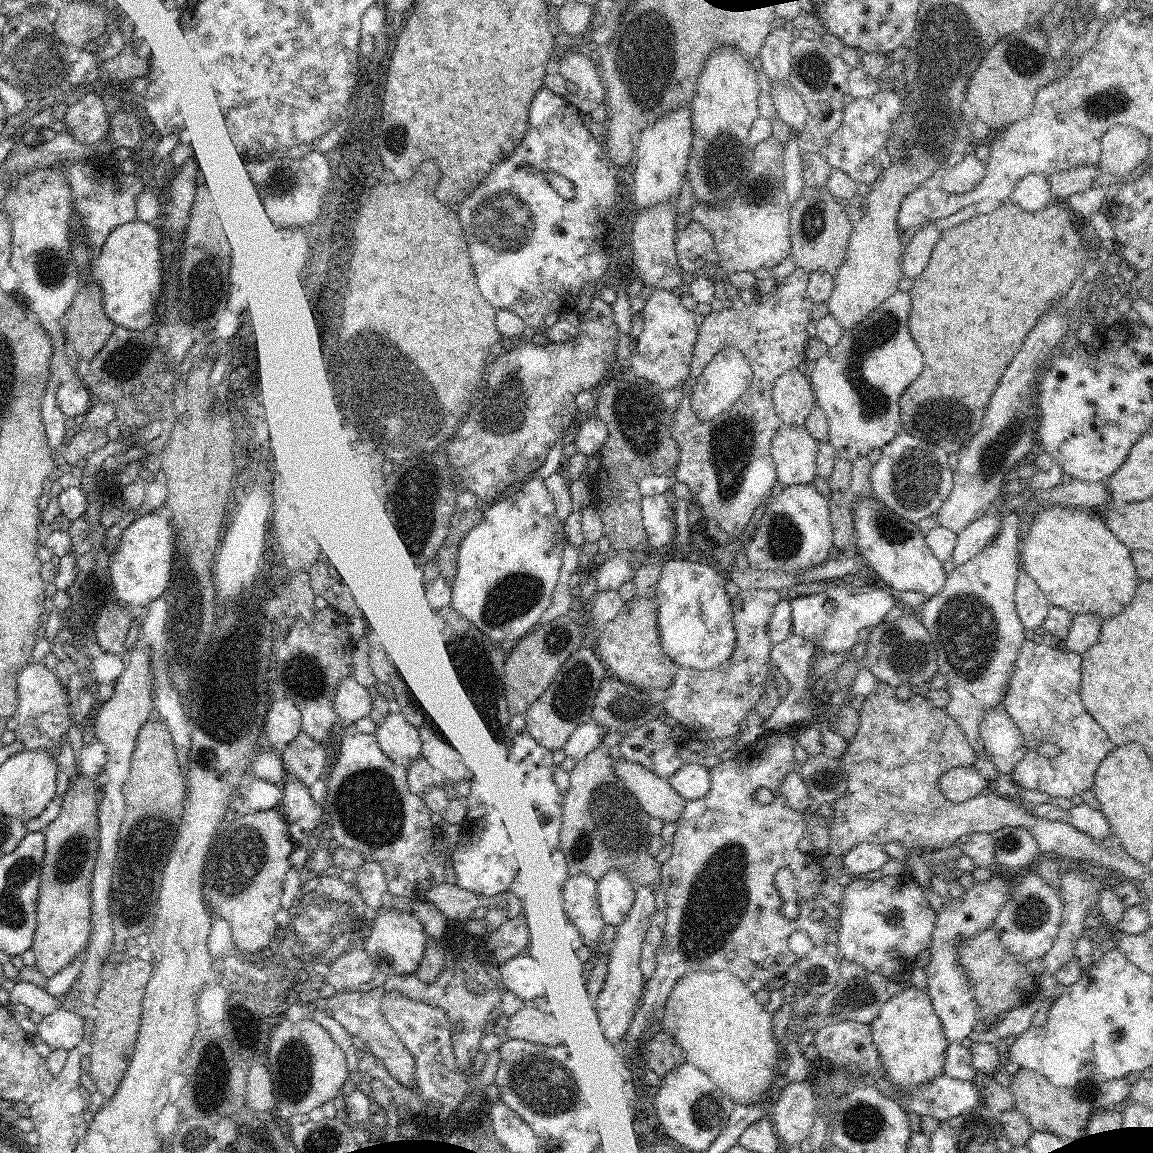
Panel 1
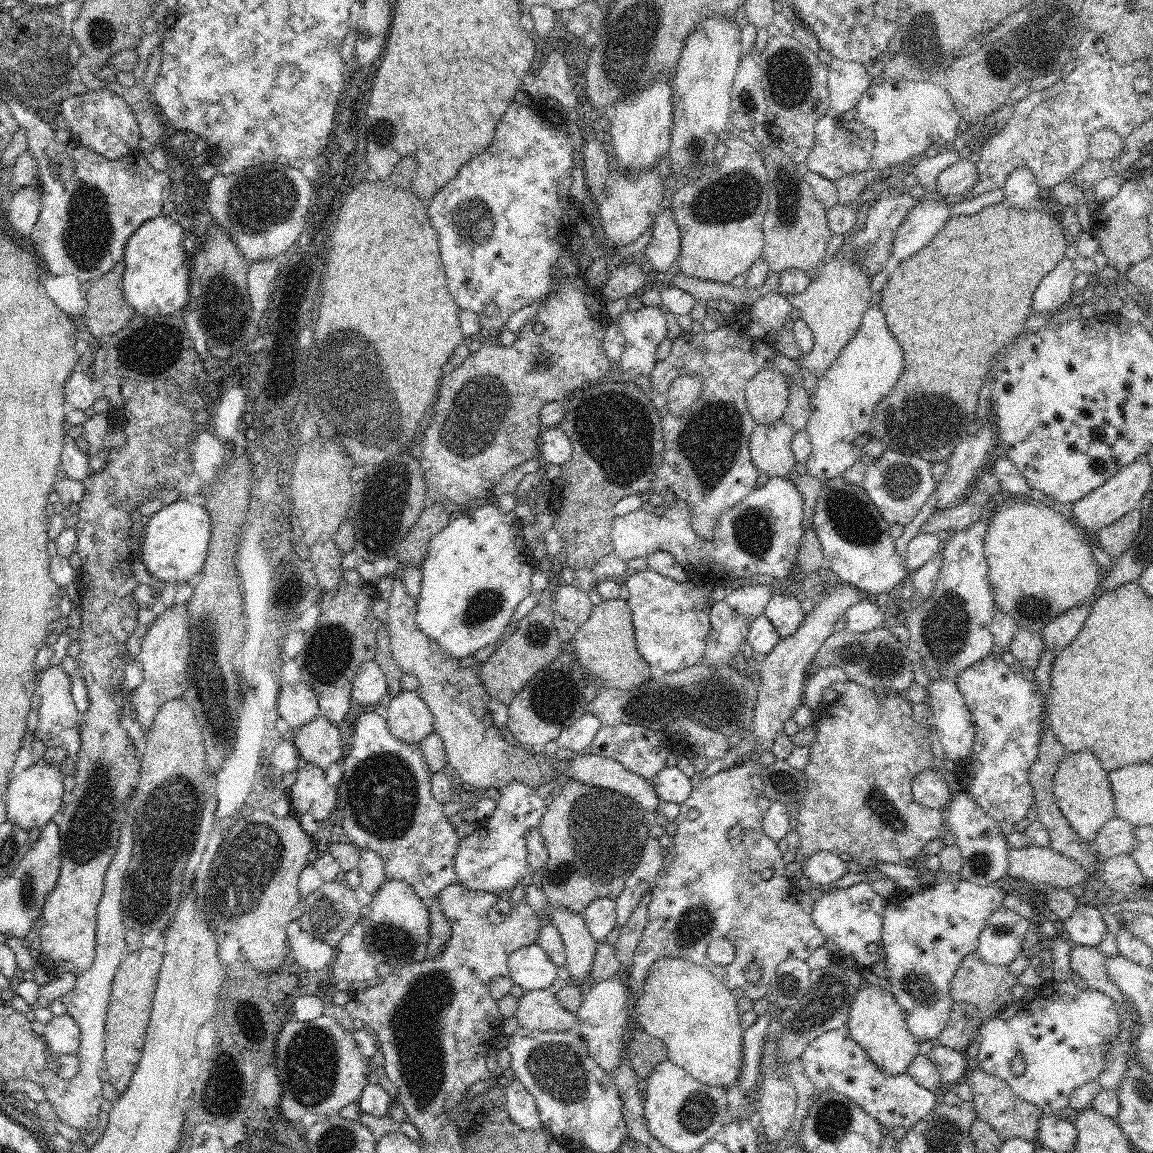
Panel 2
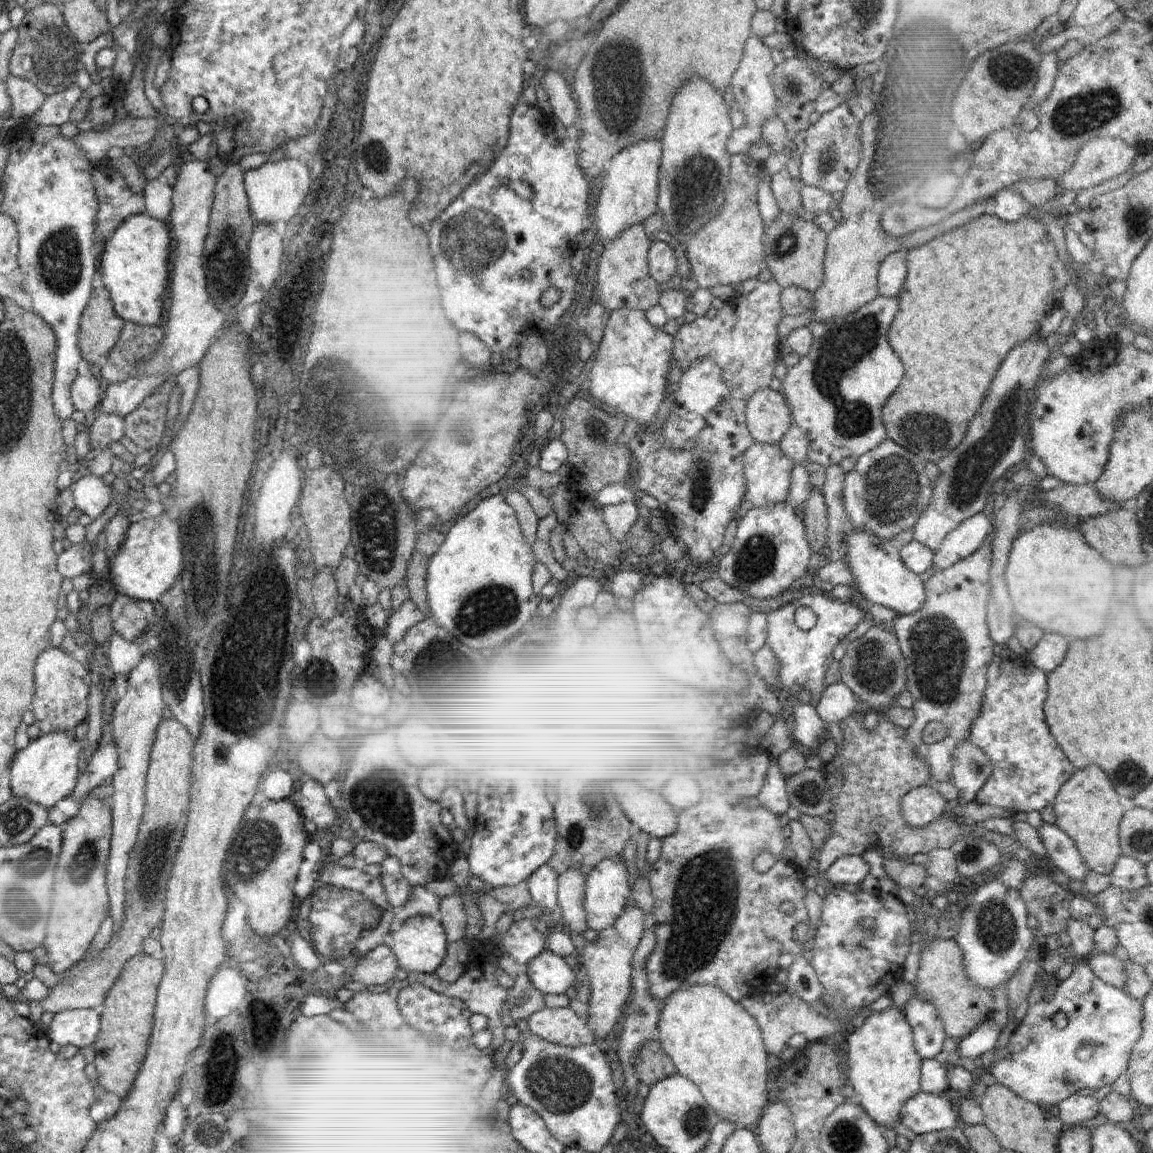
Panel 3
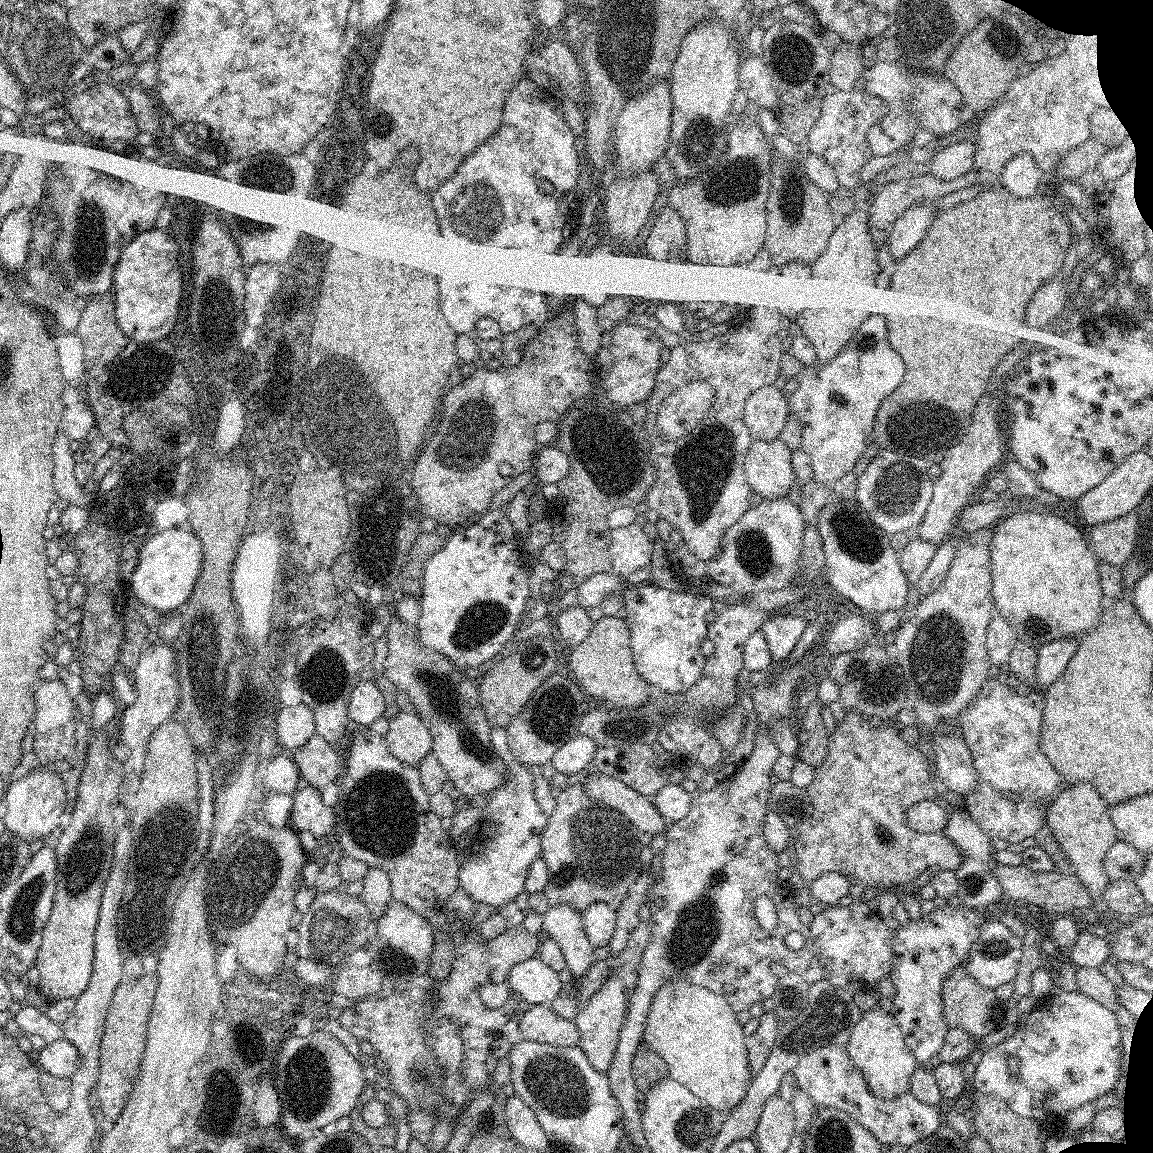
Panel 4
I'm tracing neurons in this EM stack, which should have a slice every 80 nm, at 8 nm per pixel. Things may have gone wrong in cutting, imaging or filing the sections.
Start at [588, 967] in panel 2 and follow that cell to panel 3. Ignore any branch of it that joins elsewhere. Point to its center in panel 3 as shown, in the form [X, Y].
[571, 886]

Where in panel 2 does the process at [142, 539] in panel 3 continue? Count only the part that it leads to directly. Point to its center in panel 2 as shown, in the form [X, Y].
[176, 546]

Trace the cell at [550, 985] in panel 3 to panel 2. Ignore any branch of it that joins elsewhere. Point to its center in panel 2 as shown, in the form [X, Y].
[531, 968]

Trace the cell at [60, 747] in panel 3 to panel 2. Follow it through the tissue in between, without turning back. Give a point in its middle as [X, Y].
[34, 798]

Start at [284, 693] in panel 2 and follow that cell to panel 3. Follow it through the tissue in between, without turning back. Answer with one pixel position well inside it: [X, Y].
[302, 721]

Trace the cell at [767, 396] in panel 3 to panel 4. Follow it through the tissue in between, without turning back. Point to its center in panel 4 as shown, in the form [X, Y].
[766, 412]

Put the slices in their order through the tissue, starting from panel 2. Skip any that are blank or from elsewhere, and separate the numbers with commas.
2, 4, 1, 3

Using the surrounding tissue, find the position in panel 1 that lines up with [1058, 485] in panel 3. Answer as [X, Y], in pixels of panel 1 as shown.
[1075, 477]

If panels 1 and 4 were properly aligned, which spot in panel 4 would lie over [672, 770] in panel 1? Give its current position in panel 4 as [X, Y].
[656, 792]

